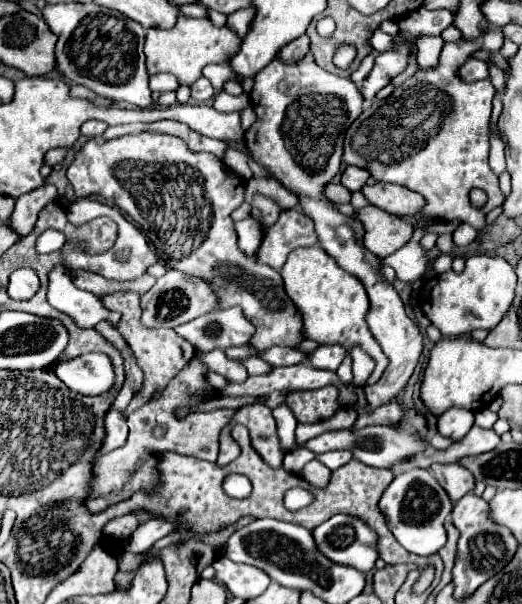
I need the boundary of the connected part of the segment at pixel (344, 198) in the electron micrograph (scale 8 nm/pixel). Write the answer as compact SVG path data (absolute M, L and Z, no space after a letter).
M329 184L329 188L325 190L325 196L329 196L337 204L349 204L351 202L351 192L347 188L343 188L341 184Z

